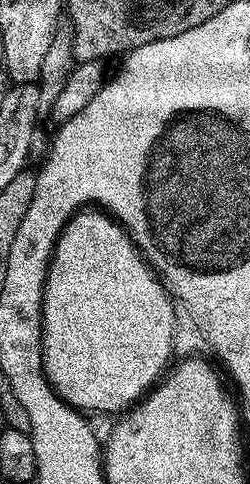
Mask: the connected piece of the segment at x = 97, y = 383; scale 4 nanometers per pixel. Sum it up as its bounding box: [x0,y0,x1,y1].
[42,209,176,415]

